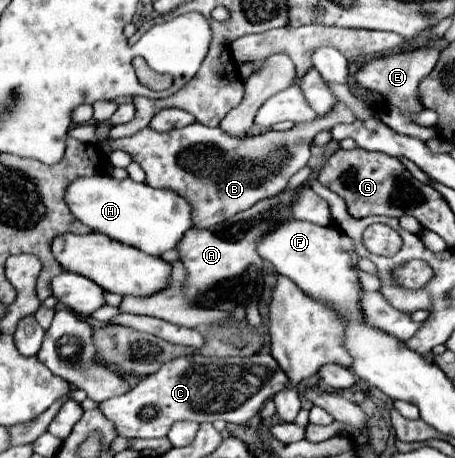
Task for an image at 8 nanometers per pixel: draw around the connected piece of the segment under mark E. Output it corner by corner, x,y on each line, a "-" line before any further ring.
419,48
415,52
381,56
361,66
361,70
355,74
355,82
383,94
389,100
389,104
399,108
409,122
415,122
415,116
423,110
419,96
419,82
435,68
437,58
439,58
439,48

